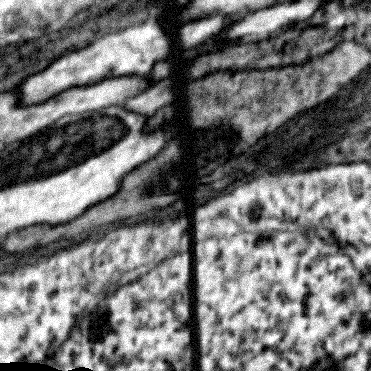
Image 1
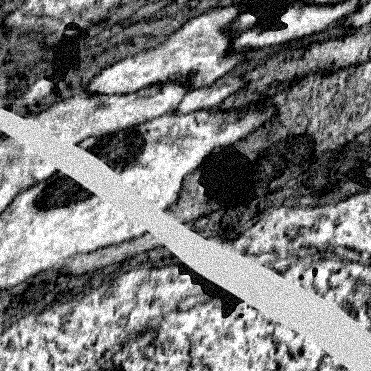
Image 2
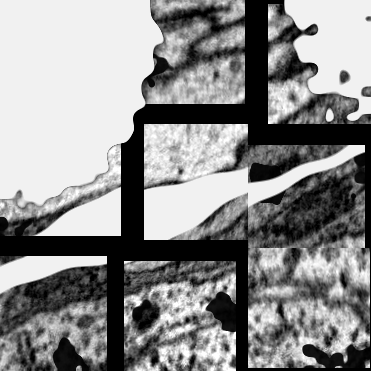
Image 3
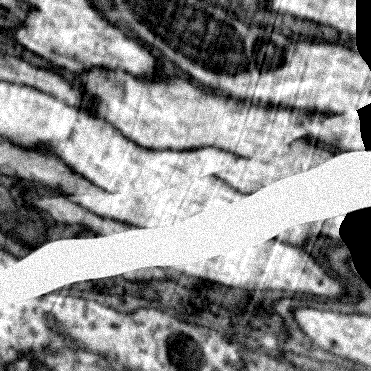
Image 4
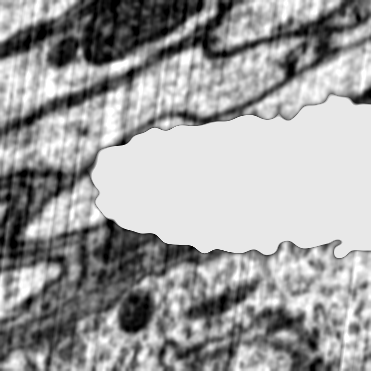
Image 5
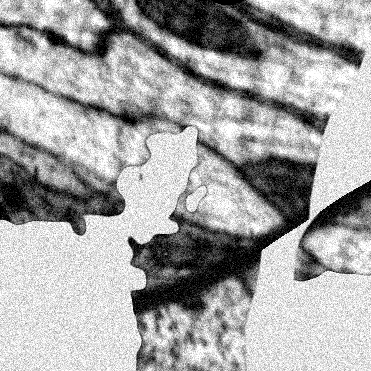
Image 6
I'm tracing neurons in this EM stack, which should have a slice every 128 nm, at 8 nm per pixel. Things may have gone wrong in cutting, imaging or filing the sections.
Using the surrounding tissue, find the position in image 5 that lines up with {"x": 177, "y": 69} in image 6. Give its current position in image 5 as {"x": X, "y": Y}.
{"x": 179, "y": 55}

